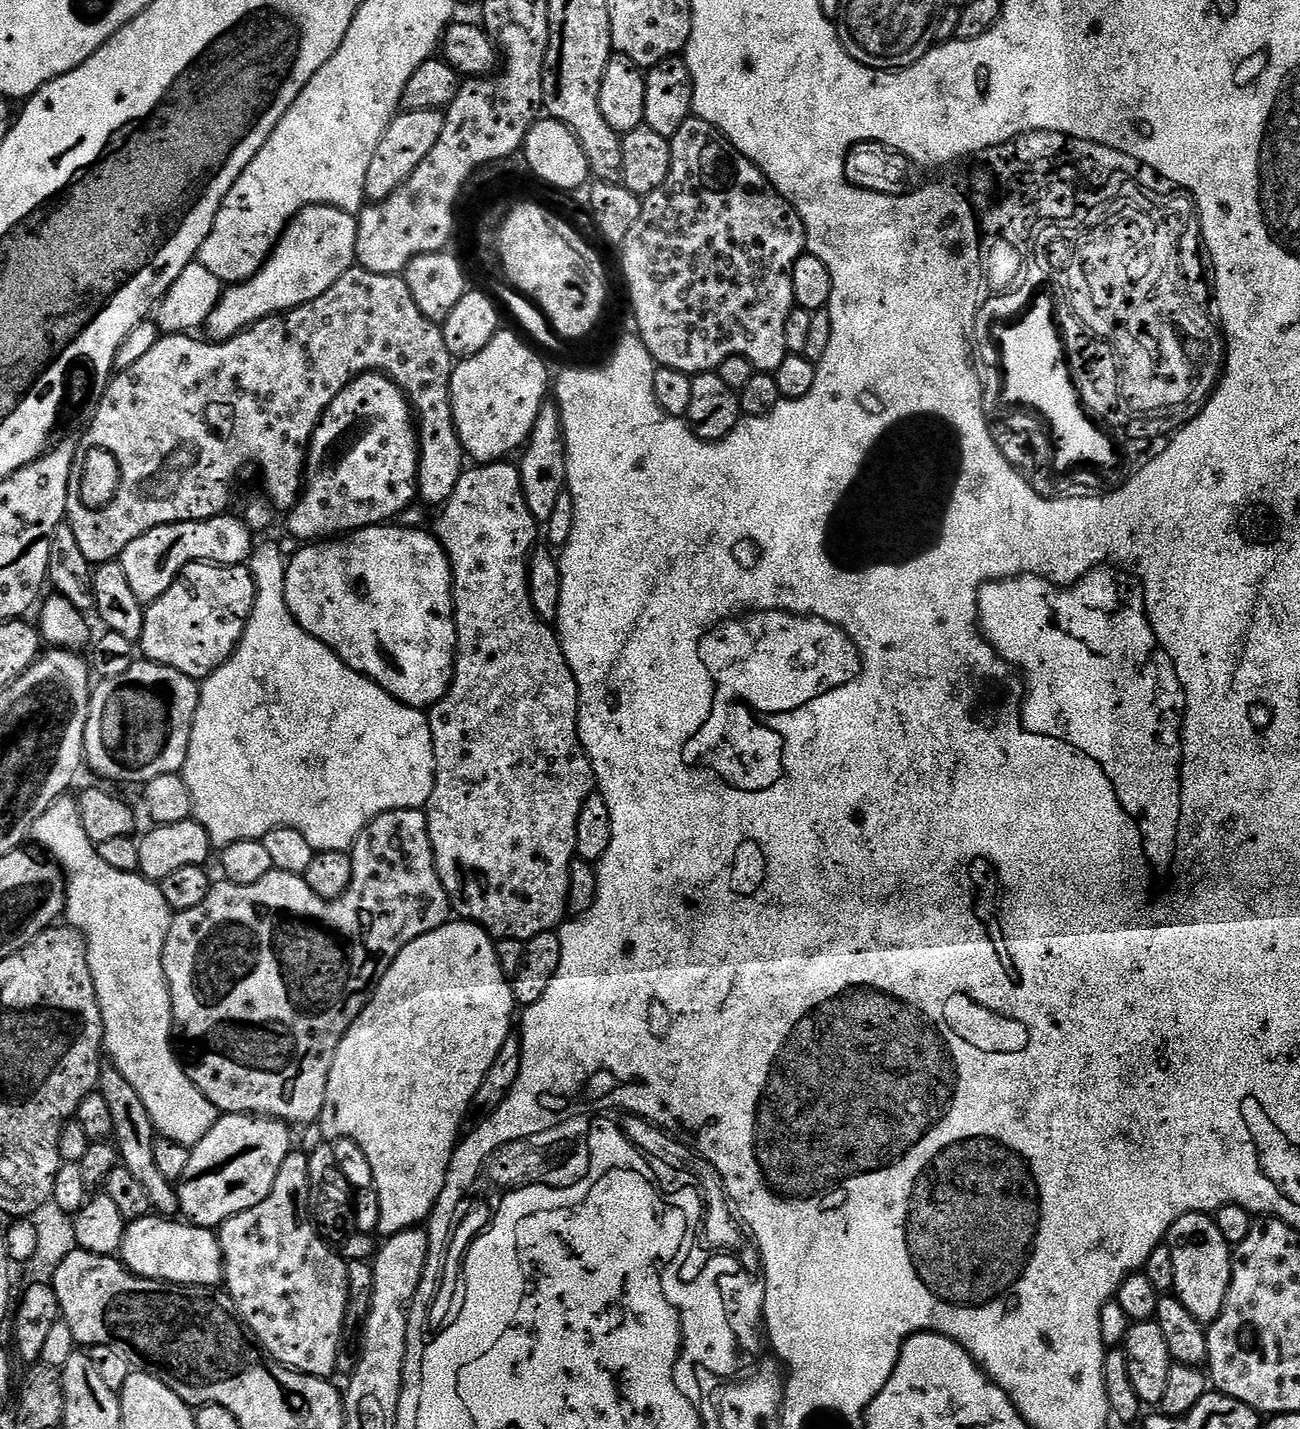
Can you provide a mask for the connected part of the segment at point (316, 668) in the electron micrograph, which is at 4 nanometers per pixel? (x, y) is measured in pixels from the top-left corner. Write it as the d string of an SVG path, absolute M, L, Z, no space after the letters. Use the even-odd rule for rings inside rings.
M257 543L250 557L250 567L256 583L256 597L246 630L230 659L200 684L200 701L194 714L190 746L182 773L186 786L190 786L192 815L204 827L206 834L210 834L213 845L220 850L234 842L263 840L266 834L270 834L270 830L289 828L298 830L298 834L305 836L306 842L310 842L310 846L317 852L348 852L356 845L357 840L363 837L364 827L382 814L394 810L423 809L427 805L436 781L436 759L428 717L421 709L406 706L401 700L394 699L386 690L378 687L374 681L350 670L350 666L346 666L346 662L342 662L342 658L338 658L338 654L334 654L330 646L306 634L306 630L298 626L294 614L290 614L286 606L286 557L280 552L279 543Z

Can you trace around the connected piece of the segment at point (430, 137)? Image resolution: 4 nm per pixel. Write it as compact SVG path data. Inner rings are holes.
M401 111L395 120L390 122L378 150L374 150L374 159L370 162L370 171L366 174L365 197L369 201L379 202L390 197L403 186L414 174L414 170L434 150L434 142L442 138L444 129L444 112L405 112Z

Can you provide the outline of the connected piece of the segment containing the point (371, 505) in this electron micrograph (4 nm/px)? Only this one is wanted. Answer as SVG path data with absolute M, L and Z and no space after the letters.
M375 370L366 372L334 398L316 427L308 445L308 463L304 466L304 491L286 516L287 535L299 542L323 542L337 534L351 534L361 528L395 521L396 516L417 503L419 469L418 424L407 396L389 376Z

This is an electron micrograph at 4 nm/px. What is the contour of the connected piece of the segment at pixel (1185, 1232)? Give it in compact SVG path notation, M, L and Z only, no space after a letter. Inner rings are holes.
M1191 1212L1174 1222L1168 1231L1166 1243L1170 1254L1174 1254L1174 1295L1202 1326L1213 1324L1218 1314L1222 1314L1232 1277L1233 1249L1226 1238L1222 1238L1222 1230L1218 1230L1211 1215Z

